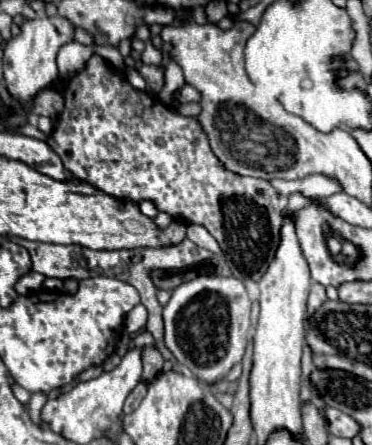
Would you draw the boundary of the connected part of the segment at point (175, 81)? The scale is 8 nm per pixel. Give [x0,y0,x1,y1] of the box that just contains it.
[158,60,184,104]

